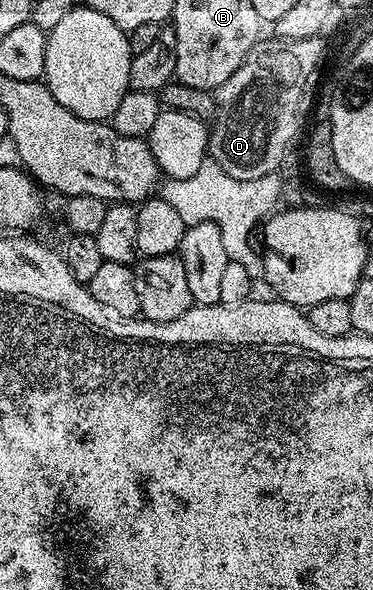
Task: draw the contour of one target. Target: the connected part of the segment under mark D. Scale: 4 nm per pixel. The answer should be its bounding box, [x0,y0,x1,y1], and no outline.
[209,36,323,180]

